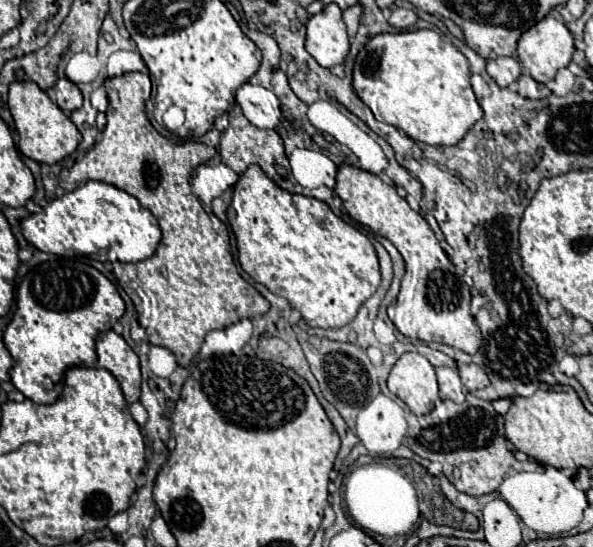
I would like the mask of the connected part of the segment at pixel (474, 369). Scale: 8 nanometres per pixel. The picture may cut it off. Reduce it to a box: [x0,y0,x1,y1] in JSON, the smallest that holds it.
[458,364,490,392]

